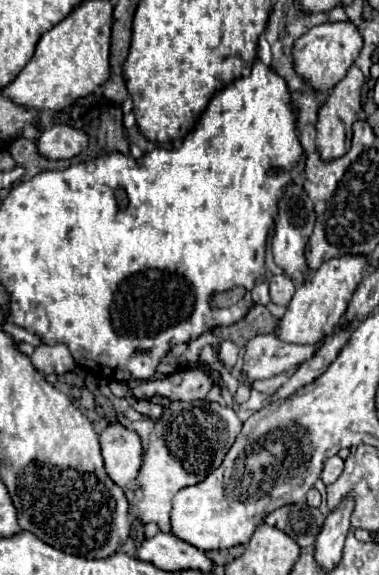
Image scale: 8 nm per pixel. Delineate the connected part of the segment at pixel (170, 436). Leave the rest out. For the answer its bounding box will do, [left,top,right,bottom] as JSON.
[130,400,242,532]

